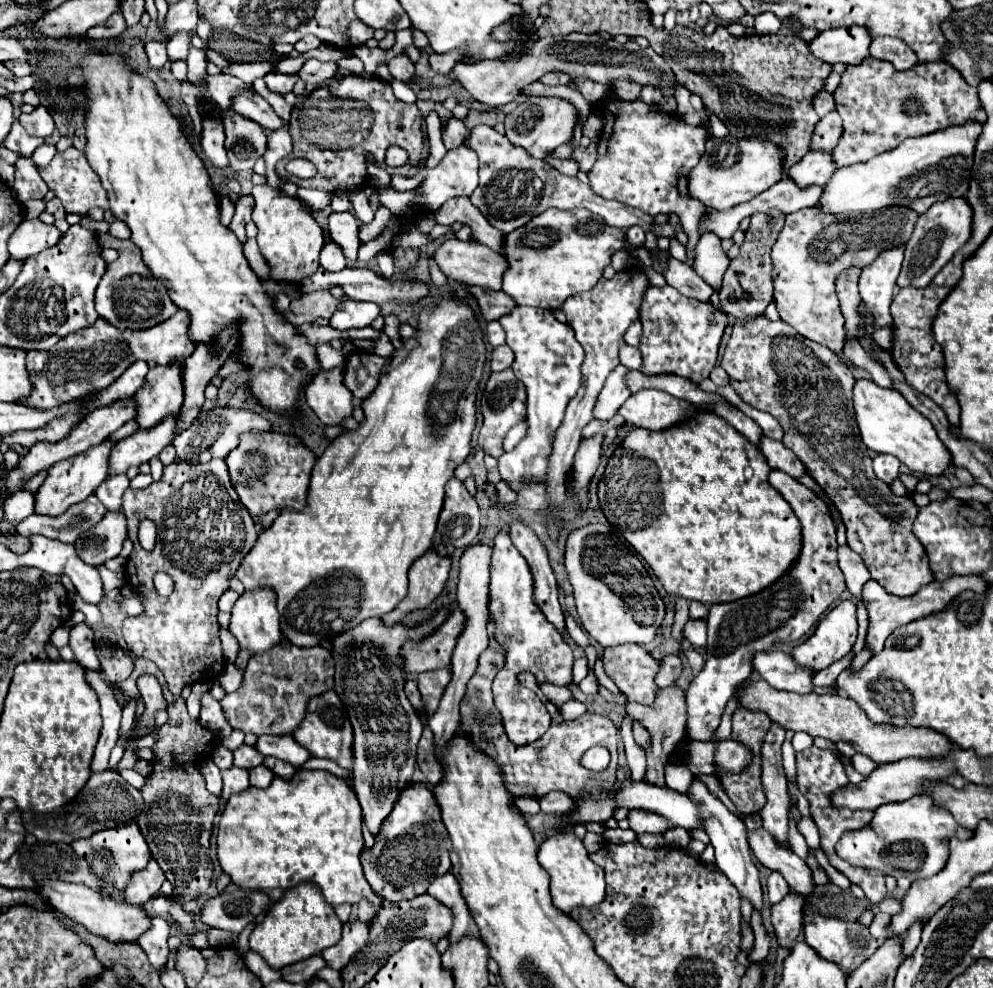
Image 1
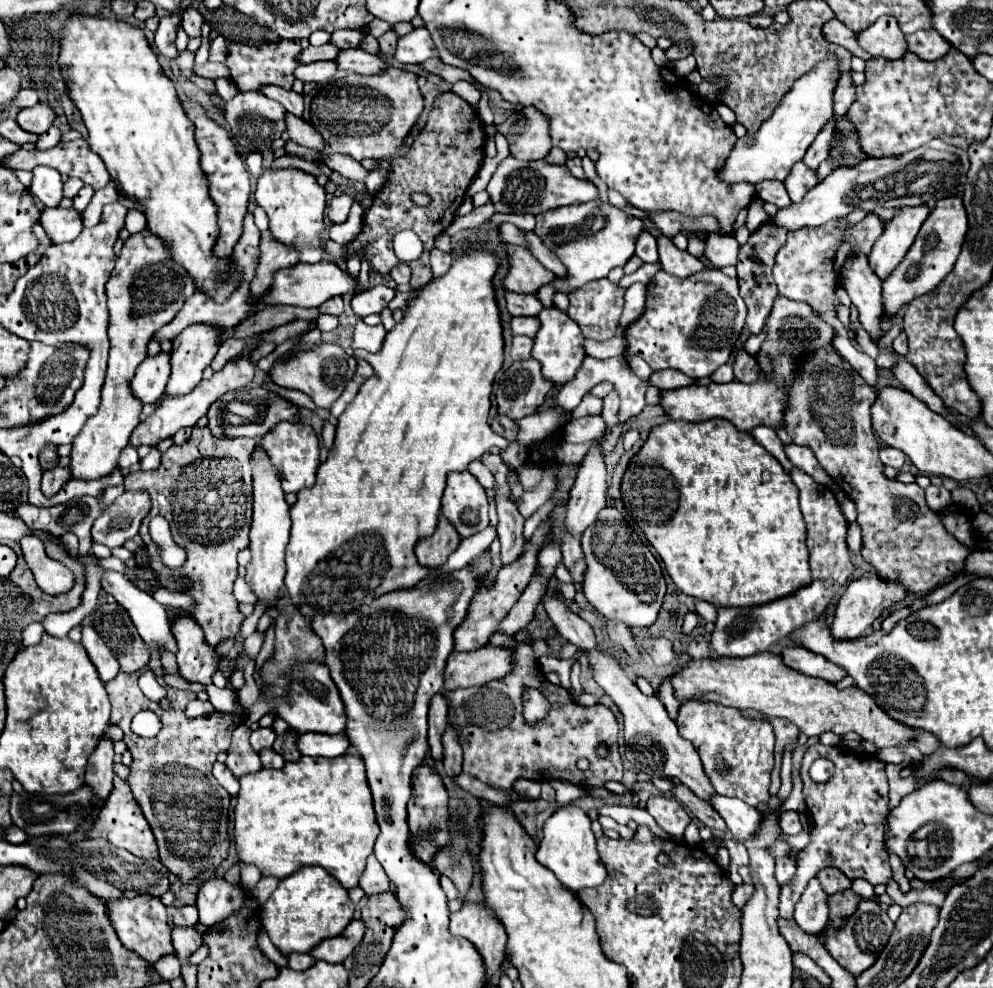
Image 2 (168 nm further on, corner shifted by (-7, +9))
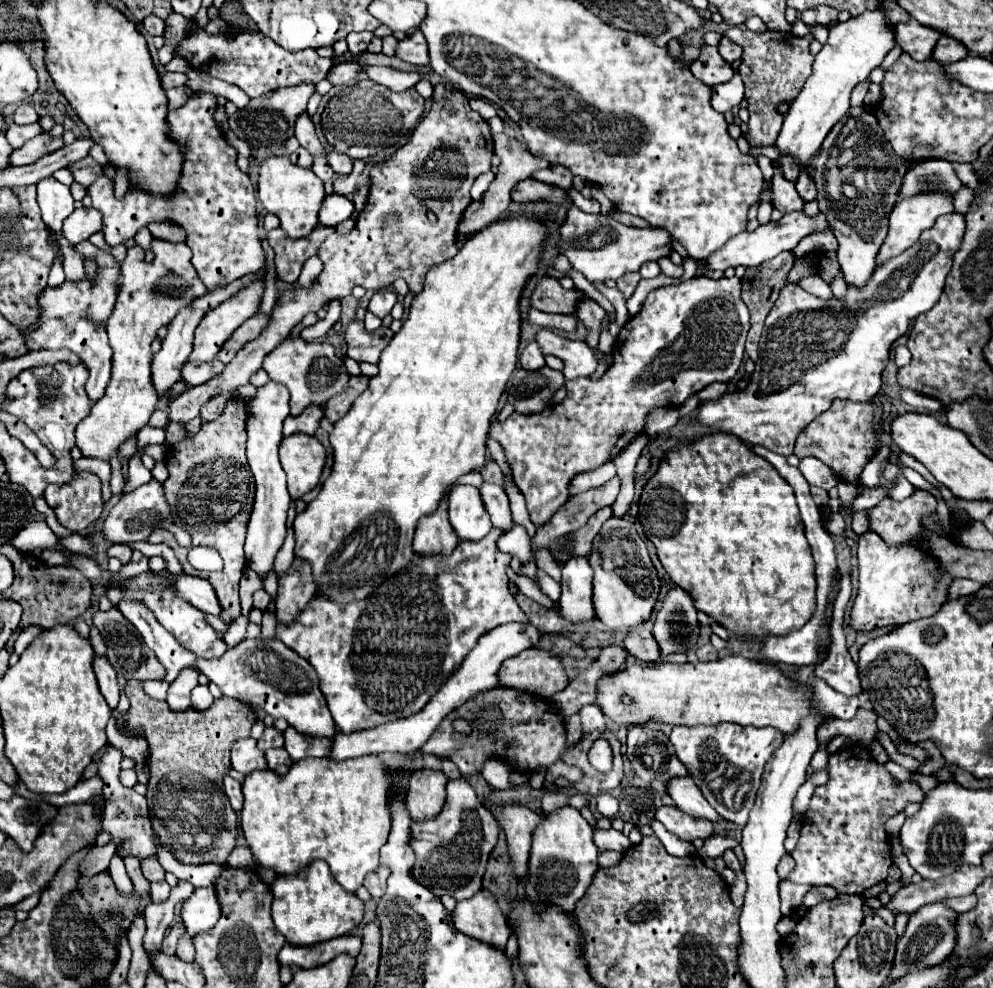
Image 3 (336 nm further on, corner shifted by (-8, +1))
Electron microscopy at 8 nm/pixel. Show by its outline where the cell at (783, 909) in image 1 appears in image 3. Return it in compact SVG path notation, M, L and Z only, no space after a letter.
M852 745L852 757L848 759L848 749L836 751L830 755L830 781L822 787L816 789L814 797L810 799L810 807L802 817L802 829L800 829L800 839L796 849L792 851L792 857L796 861L794 871L780 883L780 901L782 901L782 915L792 915L804 895L818 885L828 885L834 887L838 893L848 893L848 895L862 895L866 889L886 881L888 869L892 865L892 855L890 855L890 845L888 845L888 835L886 835L886 821L906 809L908 803L924 801L924 791L920 789L918 783L908 781L908 783L896 783L894 777L888 773L888 769L878 763L868 747L862 745Z

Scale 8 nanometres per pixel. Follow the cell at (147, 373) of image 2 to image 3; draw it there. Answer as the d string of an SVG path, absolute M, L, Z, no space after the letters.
M186 305L176 313L172 323L168 325L162 349L152 359L152 383L160 395L166 393L180 379L182 363L192 353L194 329L200 325L204 315L204 311Z

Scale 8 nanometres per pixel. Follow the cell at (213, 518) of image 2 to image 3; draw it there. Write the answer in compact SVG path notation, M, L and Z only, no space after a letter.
M236 393L232 395L224 413L216 421L202 423L202 429L196 435L184 437L182 441L172 445L170 451L166 453L166 465L170 477L164 483L164 493L172 507L172 515L176 515L176 525L182 525L186 531L190 531L192 545L214 547L224 559L224 569L216 573L200 573L192 569L186 559L188 549L178 547L176 539L166 529L154 531L148 537L148 543L168 545L176 553L186 573L204 575L204 579L212 583L220 599L222 605L220 617L226 623L232 623L232 619L240 615L238 583L246 567L242 547L246 539L246 525L254 505L254 479L244 455L244 403L240 395Z

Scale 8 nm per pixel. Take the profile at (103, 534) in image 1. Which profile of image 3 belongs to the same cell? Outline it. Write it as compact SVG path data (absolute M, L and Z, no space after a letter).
M150 481L130 493L124 493L118 501L118 505L114 505L104 521L104 535L108 543L132 543L132 541L146 541L148 535L156 529L156 527L164 527L168 531L172 531L176 535L176 539L180 541L180 545L190 547L190 533L178 525L174 525L174 519L170 515L170 505L164 497L164 489L162 483L158 481Z

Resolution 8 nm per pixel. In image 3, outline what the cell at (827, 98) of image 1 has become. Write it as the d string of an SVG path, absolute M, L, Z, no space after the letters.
M866 79L864 83L858 83L852 91L852 105L864 105L864 97L868 93L868 87L870 87L870 79Z

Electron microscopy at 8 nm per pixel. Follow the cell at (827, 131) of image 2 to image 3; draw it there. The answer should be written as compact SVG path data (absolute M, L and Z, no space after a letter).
M800 175L800 179L796 181L796 191L804 199L804 203L816 199L816 185L812 183L812 179L808 175Z

